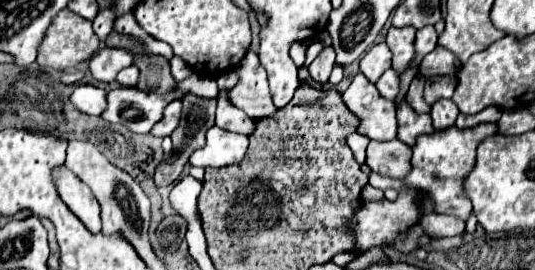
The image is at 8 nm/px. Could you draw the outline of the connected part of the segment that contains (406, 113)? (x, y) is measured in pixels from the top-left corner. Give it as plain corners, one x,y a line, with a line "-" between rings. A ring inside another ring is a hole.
405,99
397,105
397,121
399,121
399,135
397,137
407,145
413,145
417,135
433,131
429,115
413,111

